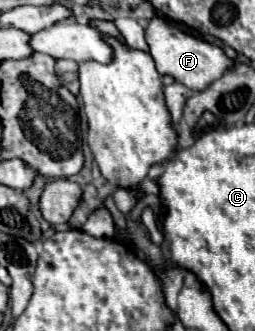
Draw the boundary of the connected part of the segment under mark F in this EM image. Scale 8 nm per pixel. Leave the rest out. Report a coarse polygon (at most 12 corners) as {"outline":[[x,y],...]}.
{"outline":[[153,16],[159,74],[203,90],[235,66],[223,48]]}

